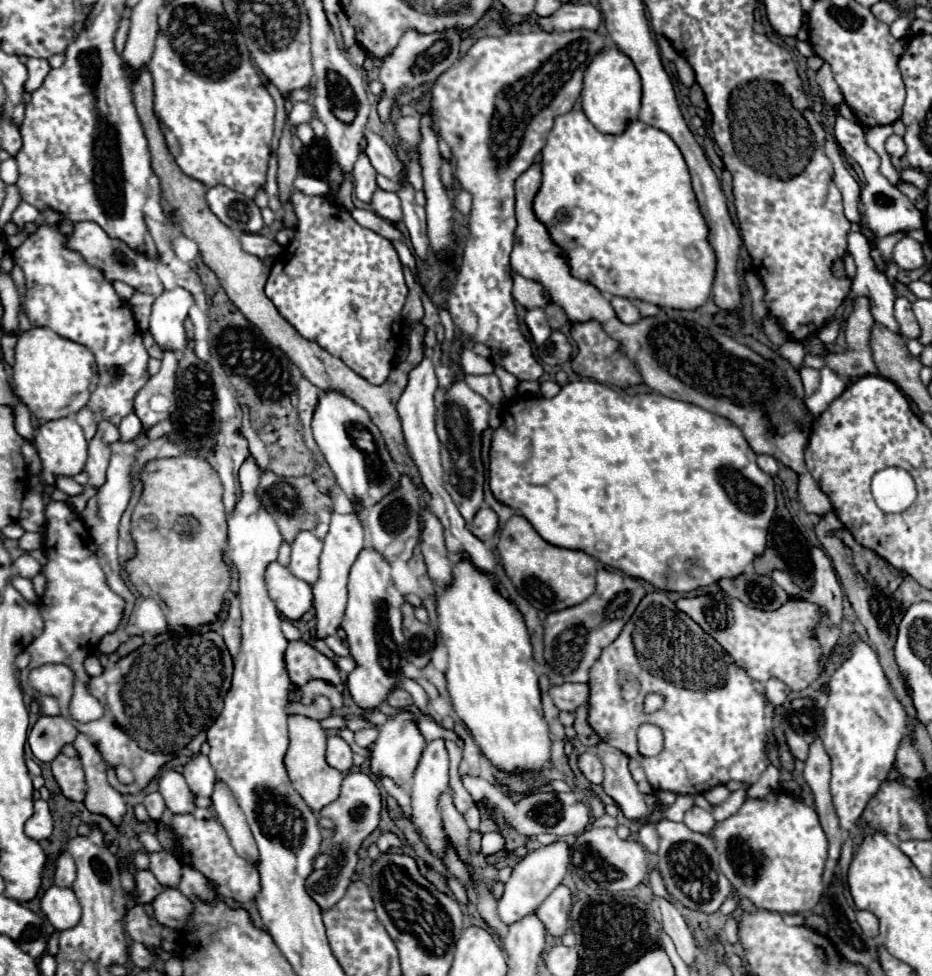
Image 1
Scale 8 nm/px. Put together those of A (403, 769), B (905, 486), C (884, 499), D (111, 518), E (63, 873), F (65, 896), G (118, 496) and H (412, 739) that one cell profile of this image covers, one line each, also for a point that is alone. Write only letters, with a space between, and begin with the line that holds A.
A H
B C
D G
E
F

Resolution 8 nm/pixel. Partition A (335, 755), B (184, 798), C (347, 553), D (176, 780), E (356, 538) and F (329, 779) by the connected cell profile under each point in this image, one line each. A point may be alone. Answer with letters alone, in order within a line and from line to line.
A
B D
C E
F

